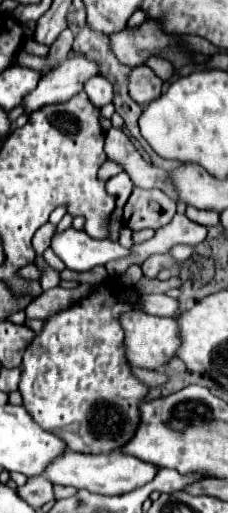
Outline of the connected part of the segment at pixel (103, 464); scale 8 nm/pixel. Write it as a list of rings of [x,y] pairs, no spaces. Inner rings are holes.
[[[64,451],[46,467],[44,475],[54,485],[70,485],[70,487],[86,489],[86,491],[100,493],[100,495],[124,495],[152,481],[156,471],[158,467],[152,467],[150,463],[134,459],[132,455],[126,455],[122,451],[116,451],[116,455],[80,455],[74,451]]]

